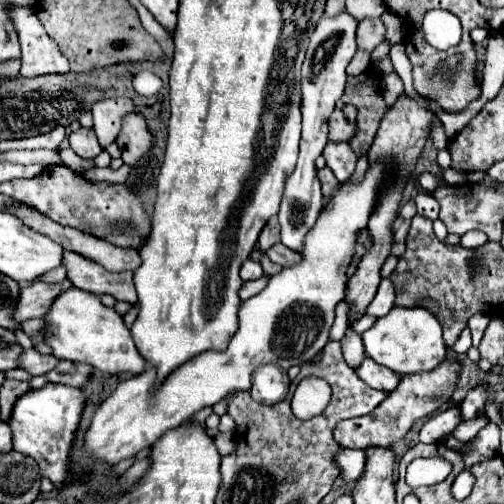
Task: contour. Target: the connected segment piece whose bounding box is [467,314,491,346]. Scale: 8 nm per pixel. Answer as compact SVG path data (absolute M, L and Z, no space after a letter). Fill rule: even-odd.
M483 314L471 316L471 320L469 320L467 326L469 326L471 334L473 334L473 346L479 346L481 338L483 338L483 332L485 332L485 328L489 326L489 322L491 322L489 316L483 316Z

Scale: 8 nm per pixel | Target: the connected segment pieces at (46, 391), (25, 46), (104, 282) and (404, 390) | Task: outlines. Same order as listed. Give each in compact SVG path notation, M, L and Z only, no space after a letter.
M47 382L39 390L29 390L17 398L9 428L13 432L13 448L21 454L27 454L37 460L41 474L47 476L55 486L63 486L67 476L67 456L73 442L75 428L79 424L79 416L83 410L83 394L79 388L71 388L65 384Z
M33 8L13 10L11 20L15 22L15 28L21 40L21 52L23 52L21 74L23 76L33 78L41 74L69 72L67 60L61 56L57 44L43 30Z
M71 250L63 252L63 266L67 268L67 280L71 280L73 286L97 296L111 294L117 300L137 304L133 272L107 272L103 266Z
M445 360L435 368L435 372L423 372L415 376L403 376L399 386L391 392L387 400L375 408L375 412L361 416L361 418L351 418L343 420L339 426L335 426L335 440L339 444L355 444L355 448L371 448L371 446L383 446L389 448L397 442L395 436L403 436L411 430L417 418L425 418L427 414L433 414L439 410L443 404L447 404L447 398L451 398L455 390L455 382L459 376L459 362L457 360Z

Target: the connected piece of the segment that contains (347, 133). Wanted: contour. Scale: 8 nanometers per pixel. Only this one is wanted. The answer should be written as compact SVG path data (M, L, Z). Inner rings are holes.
M335 110L329 118L329 140L333 142L347 142L355 134L355 126L347 122L341 110Z

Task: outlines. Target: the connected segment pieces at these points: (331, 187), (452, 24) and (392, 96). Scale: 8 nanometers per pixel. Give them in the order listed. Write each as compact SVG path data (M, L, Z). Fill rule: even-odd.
M327 166L319 170L319 180L321 180L321 184L323 184L323 196L325 196L325 198L331 196L331 194L337 190L337 186L339 186L339 180L335 178L335 174L333 174Z
M435 10L425 12L419 28L425 42L437 50L449 50L461 40L461 22L453 14L437 14Z
M391 72L383 78L383 94L387 96L387 102L389 106L395 104L395 100L399 98L399 94L403 92L403 80L399 78L397 72Z

